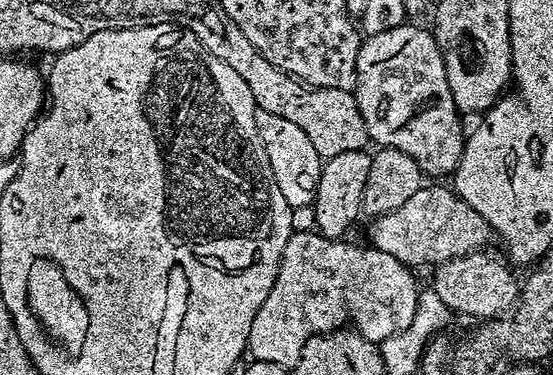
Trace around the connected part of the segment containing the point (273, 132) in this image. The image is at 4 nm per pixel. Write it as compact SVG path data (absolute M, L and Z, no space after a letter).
M262 108L255 114L255 126L259 130L259 138L263 142L263 150L267 150L267 162L271 162L271 174L275 174L275 182L283 198L287 198L290 208L308 209L317 198L317 187L321 177L323 158L311 146L311 138L295 126L287 118L279 118L279 114L271 114Z

